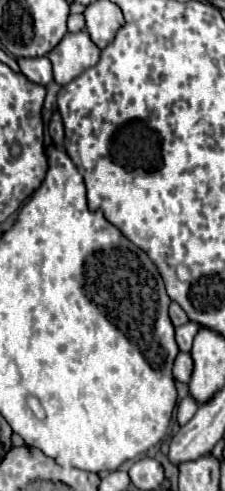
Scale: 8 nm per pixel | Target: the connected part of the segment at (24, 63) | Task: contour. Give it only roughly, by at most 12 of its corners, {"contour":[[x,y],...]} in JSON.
{"contour":[[19,58],[19,70],[31,82],[53,80],[49,58]]}

